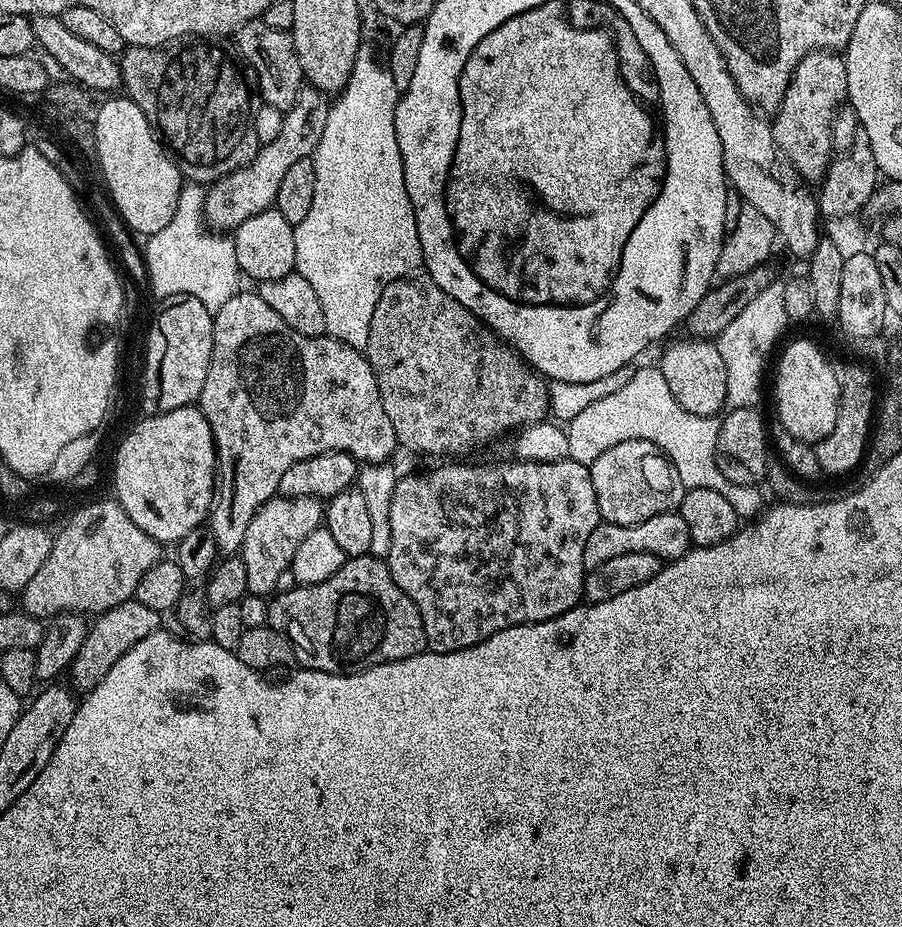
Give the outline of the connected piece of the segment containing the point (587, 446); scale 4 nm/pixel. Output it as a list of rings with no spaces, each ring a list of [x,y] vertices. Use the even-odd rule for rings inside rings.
[[[638,367],[637,373],[626,386],[620,387],[614,394],[601,398],[587,406],[586,410],[579,411],[578,416],[567,421],[568,454],[571,459],[591,465],[602,454],[602,450],[610,450],[610,446],[618,446],[618,442],[627,440],[645,440],[654,442],[664,452],[664,457],[678,470],[678,478],[684,483],[685,489],[701,488],[702,490],[718,490],[722,498],[736,496],[736,484],[724,477],[718,459],[718,445],[720,443],[721,421],[716,416],[695,416],[686,410],[670,394],[670,386],[666,386],[666,378],[659,367]]]

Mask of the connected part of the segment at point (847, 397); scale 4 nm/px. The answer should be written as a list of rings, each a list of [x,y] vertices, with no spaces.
[[[844,360],[835,365],[838,378],[838,418],[834,418],[834,430],[826,434],[815,444],[816,457],[821,473],[829,472],[832,476],[844,476],[857,467],[861,467],[870,443],[870,433],[874,427],[874,413],[878,408],[876,384],[872,381],[872,372],[855,364],[852,360]]]

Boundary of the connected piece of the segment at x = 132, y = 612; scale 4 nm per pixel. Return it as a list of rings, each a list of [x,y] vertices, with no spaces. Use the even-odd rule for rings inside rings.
[[[135,598],[126,603],[120,603],[106,612],[99,613],[89,627],[88,636],[72,662],[70,669],[71,683],[81,692],[87,692],[98,684],[110,672],[110,667],[122,658],[131,646],[159,631],[162,620],[161,613],[151,610],[148,606],[138,602]]]

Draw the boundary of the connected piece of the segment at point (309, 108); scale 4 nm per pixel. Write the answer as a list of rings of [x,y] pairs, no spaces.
[[[311,86],[301,88],[294,106],[290,106],[290,110],[284,113],[282,131],[279,132],[278,138],[274,138],[274,142],[263,145],[247,168],[239,168],[229,176],[222,177],[221,180],[211,181],[210,187],[204,194],[204,222],[213,232],[217,234],[231,233],[242,222],[246,222],[246,218],[254,218],[254,214],[262,214],[262,210],[275,205],[278,186],[282,183],[282,177],[290,171],[290,166],[294,166],[294,162],[309,159],[316,151],[318,138],[322,138],[322,129],[326,127],[329,107],[330,100],[325,93],[319,92],[317,88]]]

